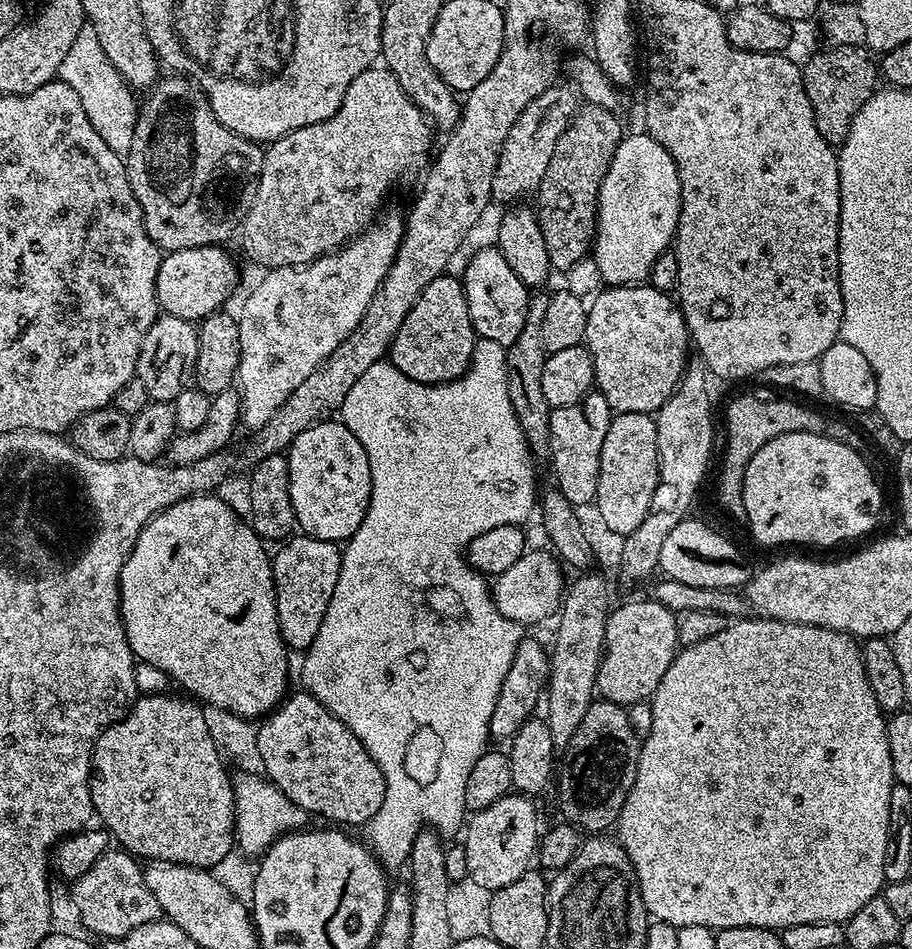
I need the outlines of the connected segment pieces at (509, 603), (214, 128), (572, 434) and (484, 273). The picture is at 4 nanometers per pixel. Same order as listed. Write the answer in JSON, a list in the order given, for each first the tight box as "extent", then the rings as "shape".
[{"extent":[490,550,566,626],"shape":[[[525,550],[522,558],[518,558],[518,562],[510,566],[510,570],[495,577],[491,585],[490,591],[492,601],[496,604],[496,610],[521,626],[536,624],[539,620],[546,619],[547,616],[555,617],[561,610],[566,593],[563,571],[565,572],[565,569],[561,561],[551,551]]]},{"extent":[126,74,264,253],"shape":[[[168,74],[168,77],[157,79],[152,85],[148,96],[139,105],[137,111],[136,125],[134,126],[133,141],[126,153],[126,163],[128,165],[128,181],[130,190],[134,190],[134,198],[138,198],[138,206],[144,215],[144,225],[146,234],[154,241],[157,248],[165,253],[177,252],[178,250],[190,250],[191,248],[201,248],[202,246],[220,246],[232,236],[232,231],[239,229],[244,222],[244,215],[248,213],[248,208],[252,205],[252,199],[256,193],[256,183],[262,170],[264,161],[264,148],[255,140],[247,140],[241,136],[236,136],[214,114],[214,110],[208,105],[208,100],[203,92],[199,91],[197,85],[189,77],[183,74]]]},{"extent":[549,390,612,510],"shape":[[[593,390],[574,406],[551,409],[549,414],[549,450],[552,472],[556,475],[555,487],[580,510],[583,504],[591,505],[598,494],[598,474],[602,462],[602,442],[606,442],[606,430],[610,430],[612,407],[599,390]]]},{"extent":[462,246,530,346],"shape":[[[495,246],[480,248],[468,260],[462,275],[466,302],[470,310],[472,325],[476,327],[477,337],[498,342],[505,346],[515,343],[523,332],[530,292],[510,270],[506,258],[502,258],[500,249]]]}]

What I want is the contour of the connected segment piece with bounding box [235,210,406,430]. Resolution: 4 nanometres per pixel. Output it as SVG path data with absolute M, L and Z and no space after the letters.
M384 210L358 235L352 237L335 252L328 252L309 264L295 264L292 268L273 268L263 273L264 277L252 288L238 311L238 338L240 339L240 365L235 383L240 393L240 424L249 430L261 428L270 418L314 374L314 370L338 346L356 331L358 322L366 314L378 286L386 278L400 244L404 240L406 216L402 212Z

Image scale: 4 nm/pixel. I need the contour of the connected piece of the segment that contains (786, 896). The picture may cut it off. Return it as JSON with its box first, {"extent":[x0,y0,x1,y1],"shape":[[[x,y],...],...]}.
{"extent":[614,618,892,930],"shape":[[[740,618],[729,623],[728,627],[720,630],[713,637],[703,638],[697,644],[681,647],[670,662],[666,674],[662,674],[662,682],[658,682],[658,690],[650,698],[654,710],[654,722],[650,726],[650,734],[640,745],[638,770],[634,778],[634,786],[630,786],[626,802],[622,806],[620,816],[615,822],[614,832],[621,846],[626,850],[630,862],[636,871],[636,880],[640,883],[642,902],[646,906],[652,920],[661,920],[673,924],[677,930],[684,928],[770,928],[783,930],[790,926],[798,926],[802,922],[834,922],[843,924],[870,898],[881,895],[885,887],[882,862],[886,858],[886,838],[890,822],[890,794],[892,793],[892,763],[890,762],[890,742],[888,741],[888,722],[886,714],[878,706],[878,698],[874,698],[874,690],[870,690],[868,669],[862,662],[861,645],[849,633],[835,632],[833,628],[820,628],[816,624],[790,624],[787,620],[769,620],[767,618]]]}

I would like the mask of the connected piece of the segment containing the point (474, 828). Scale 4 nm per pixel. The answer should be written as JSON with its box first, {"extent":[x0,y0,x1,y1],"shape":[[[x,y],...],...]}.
{"extent":[462,794,542,890],"shape":[[[509,794],[498,798],[494,806],[486,806],[486,810],[471,813],[462,832],[462,847],[466,852],[468,867],[467,879],[495,890],[510,886],[510,882],[522,878],[522,874],[533,867],[542,827],[535,806],[528,800],[531,799],[524,794]]]}

